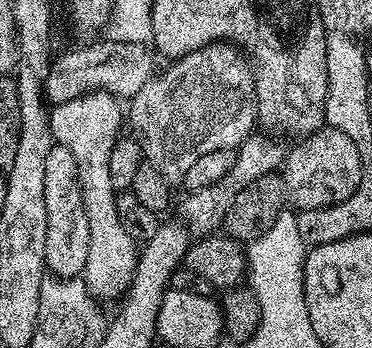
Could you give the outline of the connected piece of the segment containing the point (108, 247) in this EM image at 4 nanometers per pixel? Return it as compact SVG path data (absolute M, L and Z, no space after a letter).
M94 90L91 94L81 94L67 102L59 102L50 110L50 127L55 143L68 152L72 152L72 160L76 160L78 179L82 185L84 196L84 208L88 212L88 260L84 271L84 281L90 294L97 300L103 298L121 299L130 288L130 282L134 278L134 270L138 266L138 255L140 253L139 243L135 242L128 232L124 232L124 224L120 224L120 216L116 212L114 203L116 191L112 188L112 175L108 172L108 159L112 156L112 148L117 144L123 122L124 106L119 99L104 90Z

